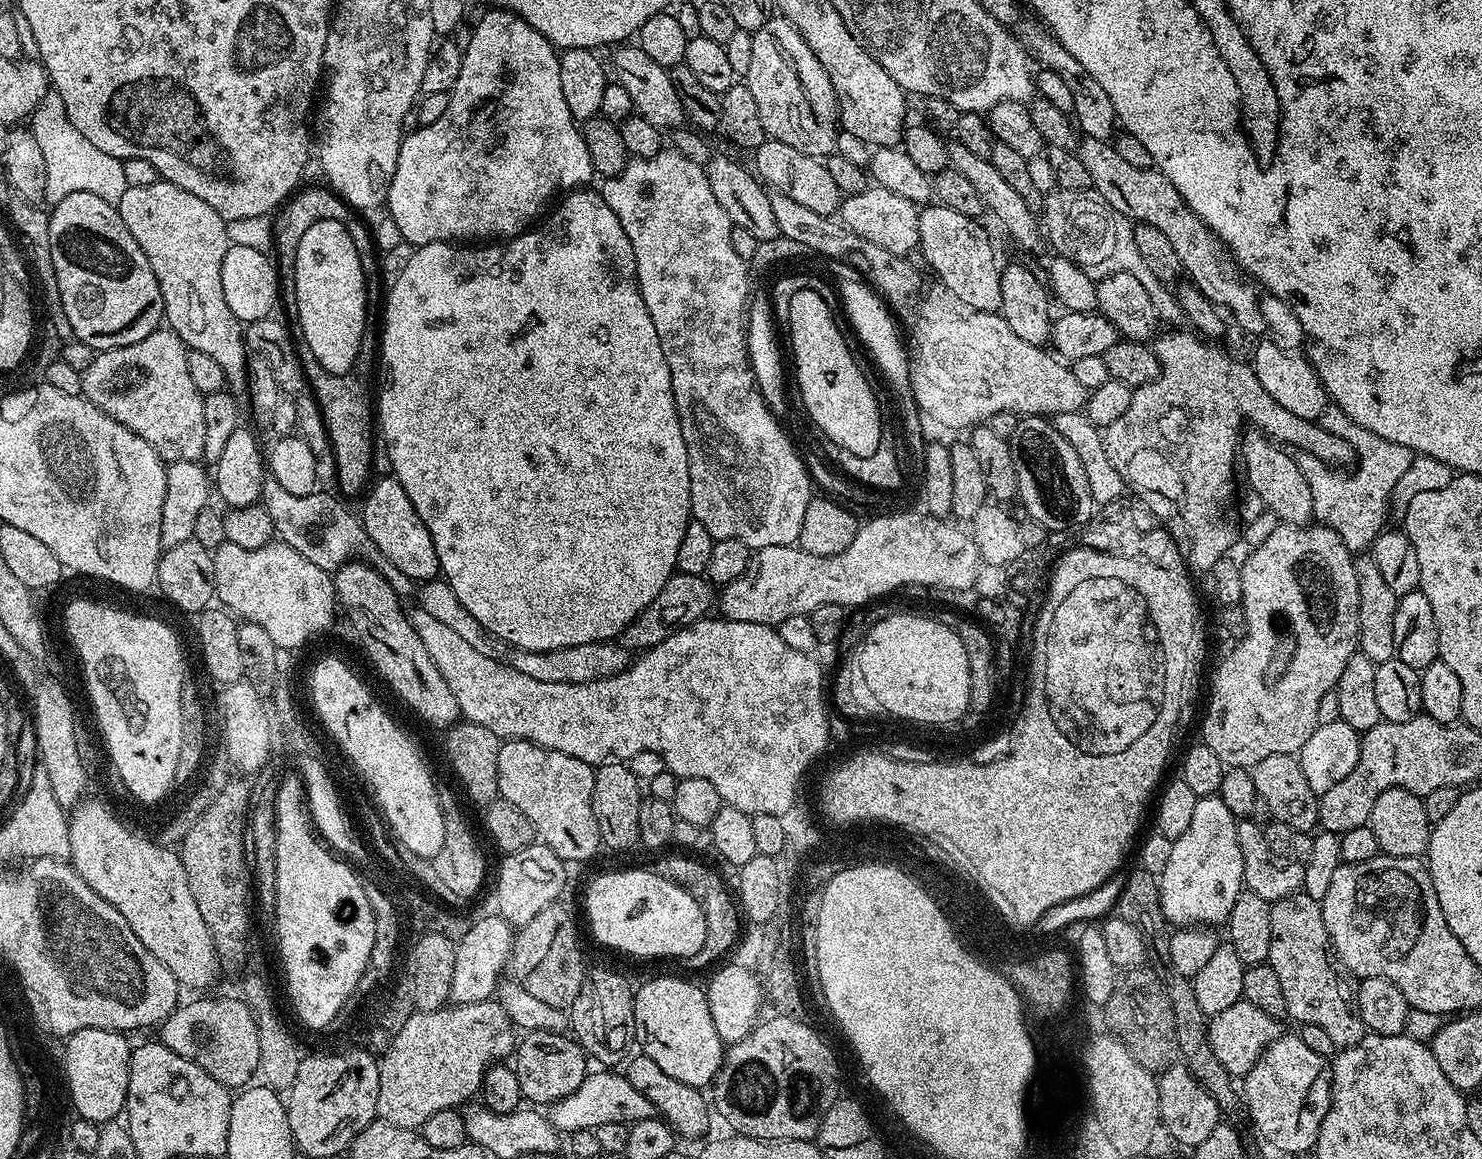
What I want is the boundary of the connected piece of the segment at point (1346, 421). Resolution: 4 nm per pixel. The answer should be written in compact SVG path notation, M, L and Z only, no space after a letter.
M1339 410L1333 413L1332 421L1327 421L1326 427L1329 432L1346 438L1346 442L1356 449L1354 467L1351 471L1333 468L1308 452L1300 452L1296 456L1296 465L1310 486L1310 498L1314 498L1313 517L1334 530L1352 553L1360 554L1371 549L1377 536L1385 531L1384 519L1390 513L1392 491L1402 474L1410 469L1414 453L1398 442L1386 442L1386 438L1378 438L1378 434L1358 426Z

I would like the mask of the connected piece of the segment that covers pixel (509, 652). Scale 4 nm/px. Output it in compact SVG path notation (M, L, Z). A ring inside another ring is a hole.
M443 578L421 583L418 588L419 600L419 611L431 614L433 618L438 618L438 622L450 626L450 630L470 642L474 650L479 650L481 654L486 654L486 658L494 658L494 662L502 662L510 666L510 670L518 670L518 674L526 674L526 678L534 678L537 682L594 682L626 670L630 663L629 649L619 642L586 642L582 646L566 646L562 650L535 652L515 648L505 640L493 639L478 622L478 618L474 618L474 614L470 614L470 610L466 610L466 606L462 606L458 598L454 598L454 590L450 590L448 581Z

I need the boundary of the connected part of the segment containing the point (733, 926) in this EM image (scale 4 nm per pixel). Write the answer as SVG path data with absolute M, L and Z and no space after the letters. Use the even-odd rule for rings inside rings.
M680 854L684 856L664 856L657 864L654 864L654 870L662 878L682 886L698 902L702 914L706 918L706 938L702 950L698 950L690 958L690 964L696 968L704 968L707 964L715 965L719 956L726 957L736 948L738 941L742 936L742 912L738 907L737 901L728 893L728 888L724 885L724 880L708 864L703 864L700 860L695 860L692 854Z

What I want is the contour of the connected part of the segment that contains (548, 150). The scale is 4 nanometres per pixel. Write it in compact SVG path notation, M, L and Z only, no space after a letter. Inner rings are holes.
M492 8L477 22L468 45L465 43L462 51L464 54L462 74L458 74L458 82L454 82L448 98L446 114L442 114L438 122L421 124L416 131L407 133L400 142L398 166L390 182L386 210L394 218L400 231L400 239L405 245L419 246L434 242L496 242L501 238L518 236L537 219L535 216L540 211L541 213L545 211L544 203L555 192L564 194L569 190L580 190L591 185L588 183L594 180L590 150L586 150L581 125L570 114L570 106L566 106L566 97L562 95L560 57L556 45L551 44L542 34L538 34L538 30L534 30L534 26L530 26L518 14L508 12L505 8Z

